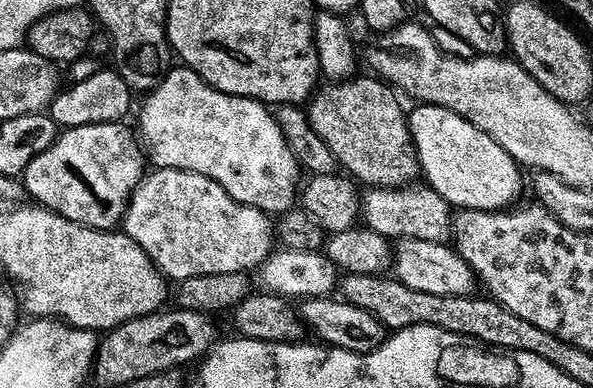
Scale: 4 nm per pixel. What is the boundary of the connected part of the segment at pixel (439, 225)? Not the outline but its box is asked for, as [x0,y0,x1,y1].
[361,186,454,242]

